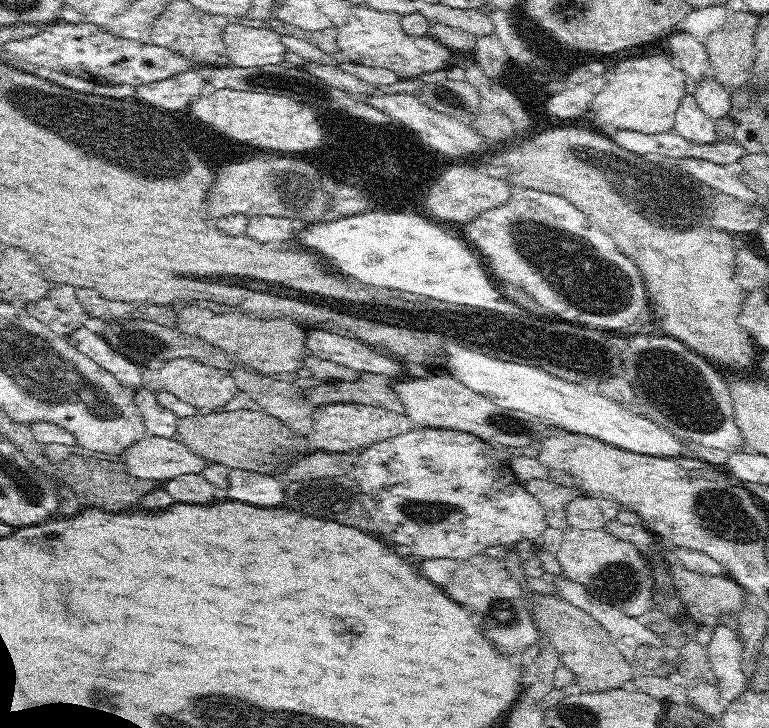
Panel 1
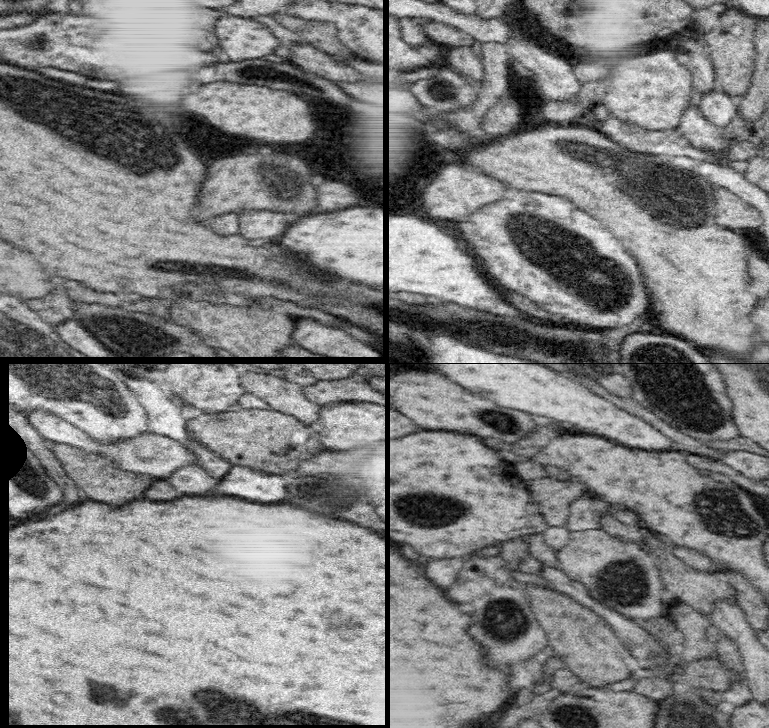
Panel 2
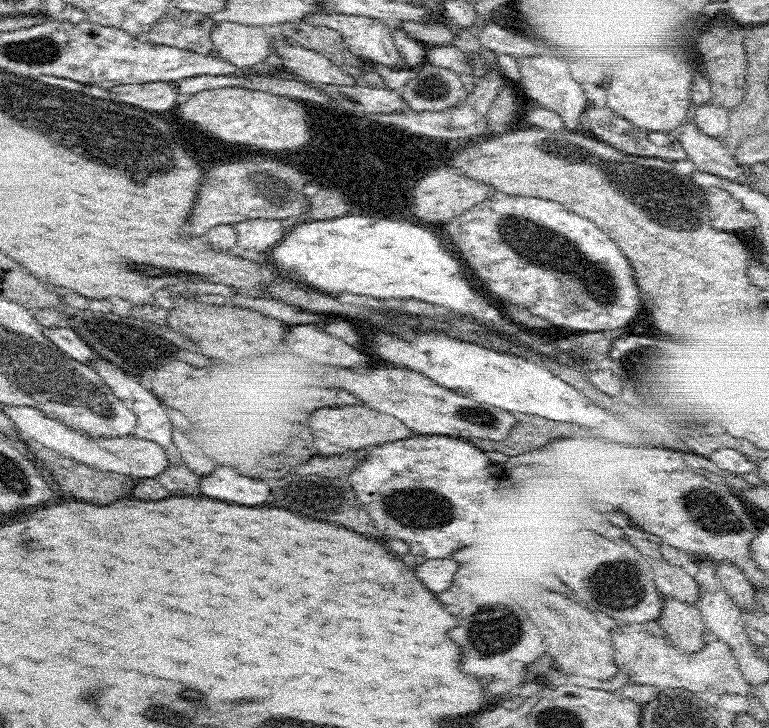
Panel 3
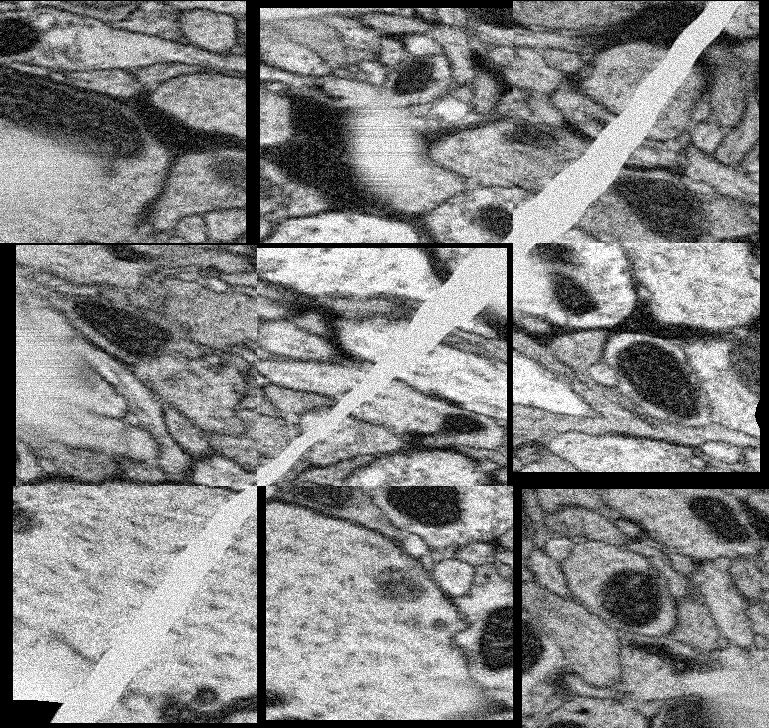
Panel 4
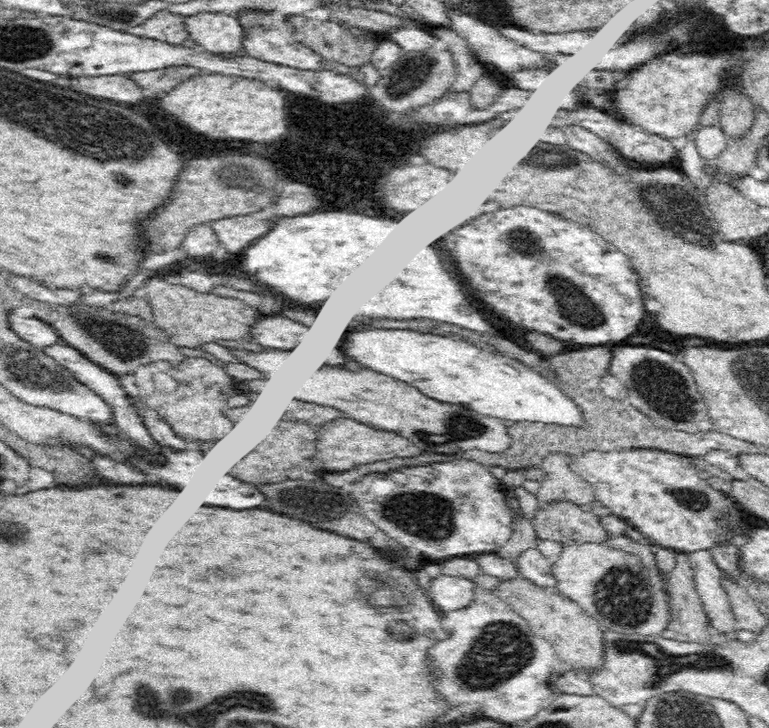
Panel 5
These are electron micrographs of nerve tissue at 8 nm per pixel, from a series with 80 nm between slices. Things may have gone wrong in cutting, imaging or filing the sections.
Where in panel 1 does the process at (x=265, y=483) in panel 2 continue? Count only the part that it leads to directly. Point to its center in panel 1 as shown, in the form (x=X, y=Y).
(x=262, y=491)

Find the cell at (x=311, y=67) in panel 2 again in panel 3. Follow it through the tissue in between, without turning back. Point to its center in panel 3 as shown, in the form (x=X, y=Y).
(x=311, y=66)

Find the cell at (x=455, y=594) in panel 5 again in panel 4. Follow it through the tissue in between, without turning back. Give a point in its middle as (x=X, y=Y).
(x=456, y=578)

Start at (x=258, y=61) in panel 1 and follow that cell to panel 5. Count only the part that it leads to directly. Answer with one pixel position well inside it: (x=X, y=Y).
(x=220, y=32)

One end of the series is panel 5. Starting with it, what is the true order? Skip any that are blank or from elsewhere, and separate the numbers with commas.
5, 4, 3, 2, 1

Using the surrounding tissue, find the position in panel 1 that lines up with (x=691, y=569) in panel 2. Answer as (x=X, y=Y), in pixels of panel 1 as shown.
(x=686, y=570)

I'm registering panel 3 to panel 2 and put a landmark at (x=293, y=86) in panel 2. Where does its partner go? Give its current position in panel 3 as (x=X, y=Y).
(x=295, y=93)

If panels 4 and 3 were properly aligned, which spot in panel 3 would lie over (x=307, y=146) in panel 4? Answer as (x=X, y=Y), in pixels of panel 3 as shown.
(x=317, y=151)

